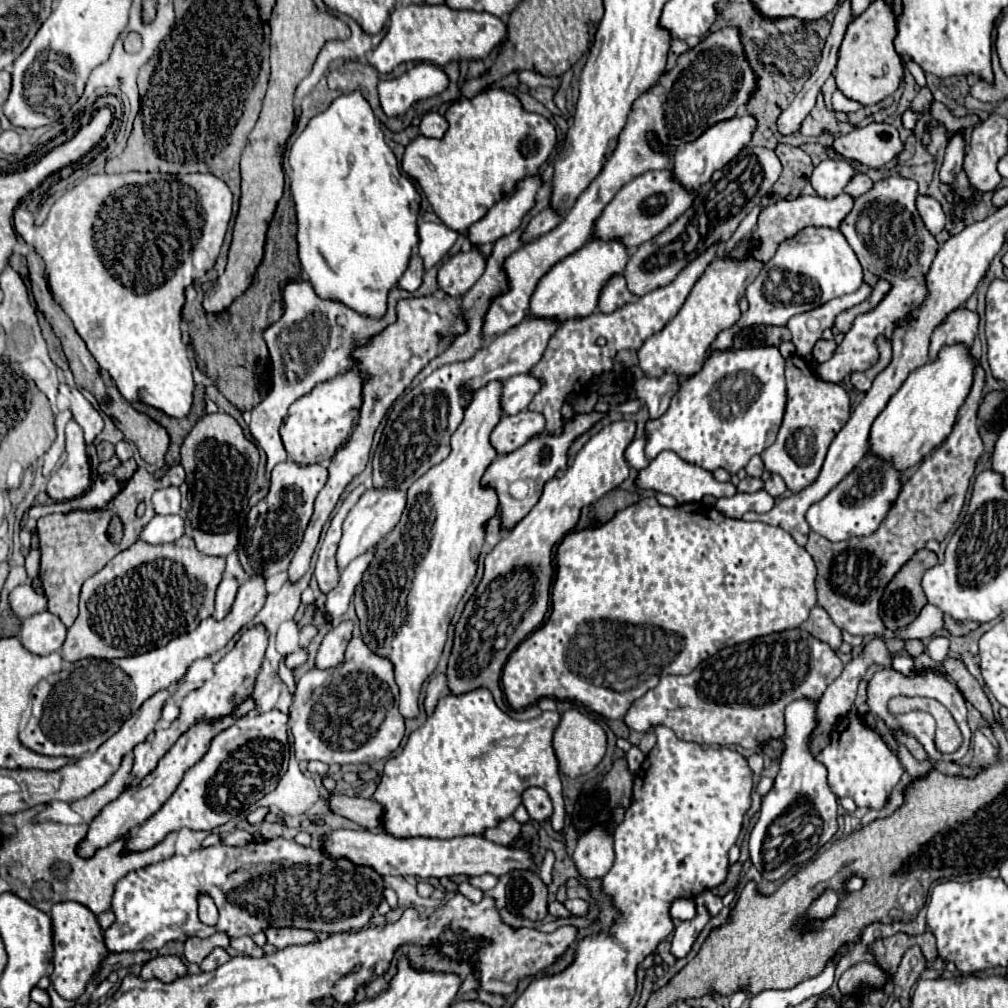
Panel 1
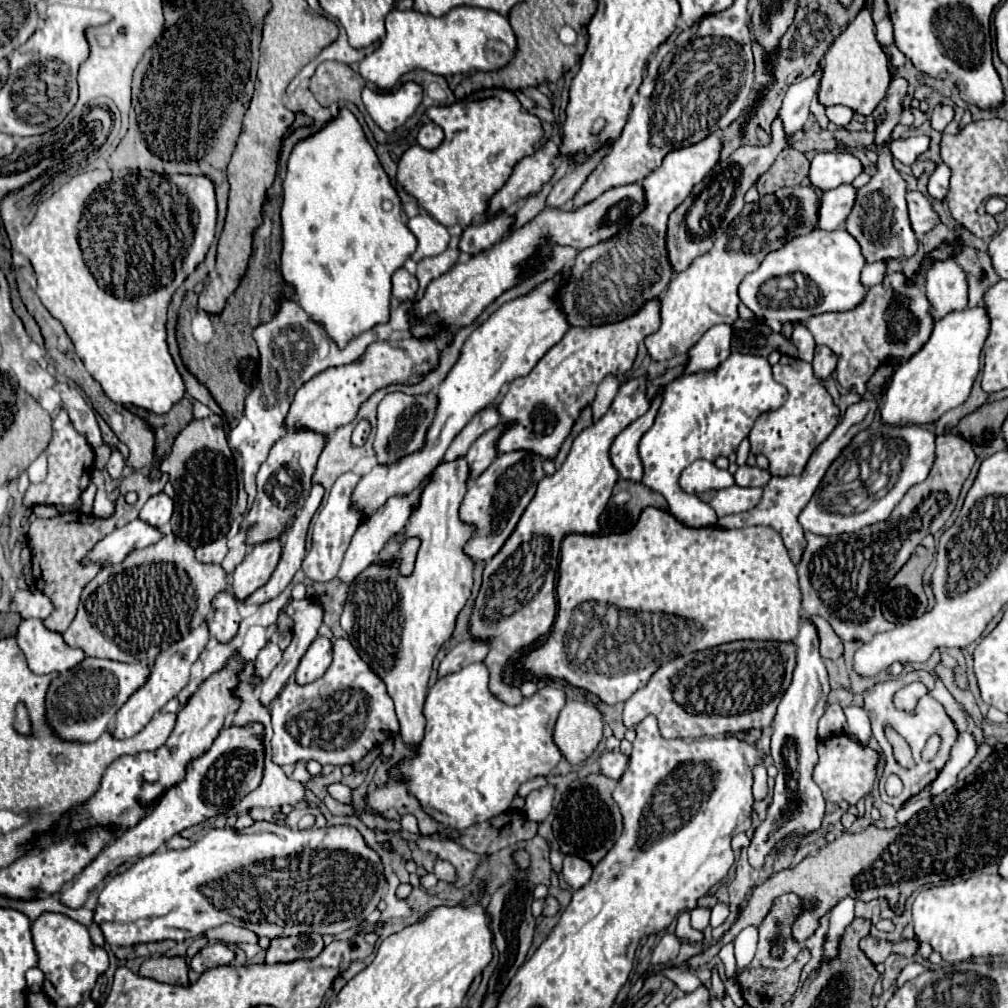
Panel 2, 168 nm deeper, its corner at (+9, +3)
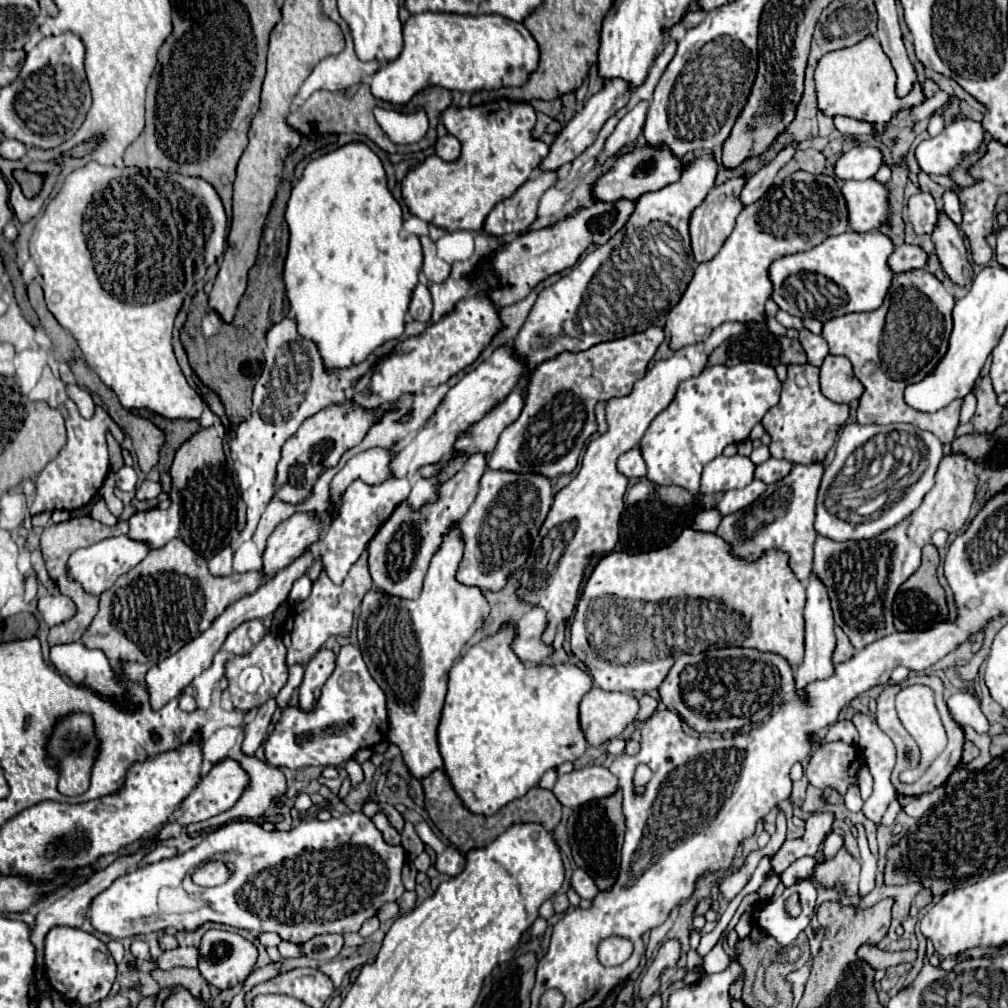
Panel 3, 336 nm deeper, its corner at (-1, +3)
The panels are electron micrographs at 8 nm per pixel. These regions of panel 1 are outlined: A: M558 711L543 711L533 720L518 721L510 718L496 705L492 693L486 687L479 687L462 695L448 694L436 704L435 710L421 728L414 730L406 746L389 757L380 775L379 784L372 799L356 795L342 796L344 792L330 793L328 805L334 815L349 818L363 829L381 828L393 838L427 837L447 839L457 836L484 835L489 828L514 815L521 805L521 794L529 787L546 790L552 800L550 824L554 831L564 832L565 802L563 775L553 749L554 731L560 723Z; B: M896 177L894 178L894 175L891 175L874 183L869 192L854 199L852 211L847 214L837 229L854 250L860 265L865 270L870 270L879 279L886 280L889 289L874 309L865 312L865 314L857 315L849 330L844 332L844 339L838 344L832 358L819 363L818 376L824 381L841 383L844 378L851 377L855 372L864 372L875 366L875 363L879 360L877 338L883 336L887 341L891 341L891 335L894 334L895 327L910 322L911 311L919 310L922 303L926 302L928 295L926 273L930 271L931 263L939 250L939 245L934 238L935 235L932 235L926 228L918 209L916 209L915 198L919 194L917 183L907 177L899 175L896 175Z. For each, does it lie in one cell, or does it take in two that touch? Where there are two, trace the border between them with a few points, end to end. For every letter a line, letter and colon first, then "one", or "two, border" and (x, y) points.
A: two, border (373, 798), (382, 811), (379, 817), (380, 827)
B: one

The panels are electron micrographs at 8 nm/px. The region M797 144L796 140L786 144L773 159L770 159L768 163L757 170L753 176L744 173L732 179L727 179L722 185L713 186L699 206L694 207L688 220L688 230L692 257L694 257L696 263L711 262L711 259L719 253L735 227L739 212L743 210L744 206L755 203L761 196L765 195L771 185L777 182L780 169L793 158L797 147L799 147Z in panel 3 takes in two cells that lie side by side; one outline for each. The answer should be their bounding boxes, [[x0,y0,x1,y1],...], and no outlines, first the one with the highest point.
[[739,140,799,206],[688,173,749,263]]

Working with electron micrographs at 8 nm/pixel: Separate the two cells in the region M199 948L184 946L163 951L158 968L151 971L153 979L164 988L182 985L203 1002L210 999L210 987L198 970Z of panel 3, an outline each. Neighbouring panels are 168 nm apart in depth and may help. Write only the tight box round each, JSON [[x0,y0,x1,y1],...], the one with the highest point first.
[[158,946,199,970],[151,967,210,1002]]

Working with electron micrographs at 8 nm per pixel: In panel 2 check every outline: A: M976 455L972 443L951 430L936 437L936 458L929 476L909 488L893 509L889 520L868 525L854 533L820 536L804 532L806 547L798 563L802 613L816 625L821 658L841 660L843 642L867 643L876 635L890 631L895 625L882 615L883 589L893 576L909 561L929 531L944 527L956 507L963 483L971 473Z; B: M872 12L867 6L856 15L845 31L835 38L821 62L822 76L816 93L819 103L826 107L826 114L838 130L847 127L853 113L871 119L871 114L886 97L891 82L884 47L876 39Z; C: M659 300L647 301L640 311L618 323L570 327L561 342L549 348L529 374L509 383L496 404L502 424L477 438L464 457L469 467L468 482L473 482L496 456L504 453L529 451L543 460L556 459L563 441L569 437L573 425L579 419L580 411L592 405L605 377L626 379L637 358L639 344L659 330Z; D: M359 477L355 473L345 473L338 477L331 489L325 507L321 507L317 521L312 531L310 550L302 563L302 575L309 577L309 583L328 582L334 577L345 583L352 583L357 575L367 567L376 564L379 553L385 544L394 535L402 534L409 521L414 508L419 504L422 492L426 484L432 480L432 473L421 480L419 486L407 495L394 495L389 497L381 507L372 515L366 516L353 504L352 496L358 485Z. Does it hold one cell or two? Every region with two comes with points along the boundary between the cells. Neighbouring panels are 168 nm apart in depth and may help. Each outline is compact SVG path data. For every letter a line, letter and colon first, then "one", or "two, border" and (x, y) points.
A: two, border (810, 616), (820, 616), (842, 642)
B: two, border (826, 107), (832, 104), (842, 104), (854, 111)
C: two, border (502, 423), (503, 428), (496, 439), (497, 455)
D: two, border (366, 516), (350, 538), (336, 576)

